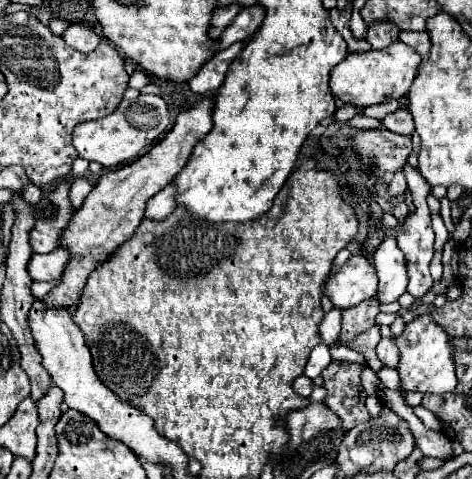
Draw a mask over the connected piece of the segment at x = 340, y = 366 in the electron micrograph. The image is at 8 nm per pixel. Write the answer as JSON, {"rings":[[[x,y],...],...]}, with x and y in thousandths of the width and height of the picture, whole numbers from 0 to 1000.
{"rings":[[[706,754],[684,779],[684,800],[693,808],[689,841],[722,871],[727,896],[744,896],[782,875],[773,854],[773,816],[765,808],[765,762],[739,754]]]}

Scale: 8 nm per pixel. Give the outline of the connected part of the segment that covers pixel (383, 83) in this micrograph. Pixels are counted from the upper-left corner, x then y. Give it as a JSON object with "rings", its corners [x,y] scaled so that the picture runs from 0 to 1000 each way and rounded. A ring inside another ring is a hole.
{"rings":[[[833,86],[824,98],[816,102],[786,102],[786,106],[769,106],[769,111],[739,111],[731,119],[727,132],[718,132],[706,148],[701,148],[701,190],[710,203],[718,203],[727,215],[748,215],[761,223],[778,223],[778,219],[799,219],[824,207],[845,207],[854,198],[862,198],[879,157],[883,157],[883,140],[892,132],[892,115],[883,106],[875,106],[867,94],[858,94],[854,86]]]}

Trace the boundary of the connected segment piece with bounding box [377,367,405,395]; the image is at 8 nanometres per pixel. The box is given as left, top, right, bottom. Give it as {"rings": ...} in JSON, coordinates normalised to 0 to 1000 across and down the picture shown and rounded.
{"rings":[[[811,766],[799,787],[807,791],[807,804],[811,804],[811,808],[820,808],[820,812],[828,812],[828,816],[837,816],[837,820],[858,825],[858,820],[854,820],[854,808],[845,808],[845,775],[841,775],[841,770]]]}

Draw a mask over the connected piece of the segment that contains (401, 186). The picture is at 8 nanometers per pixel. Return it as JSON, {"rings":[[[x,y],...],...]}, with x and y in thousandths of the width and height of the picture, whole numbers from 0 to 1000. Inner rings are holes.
{"rings":[[[841,357],[833,365],[833,378],[824,382],[824,407],[841,411],[841,407],[858,403],[858,395],[862,395],[862,382],[858,382],[858,370],[854,370],[854,357]]]}

